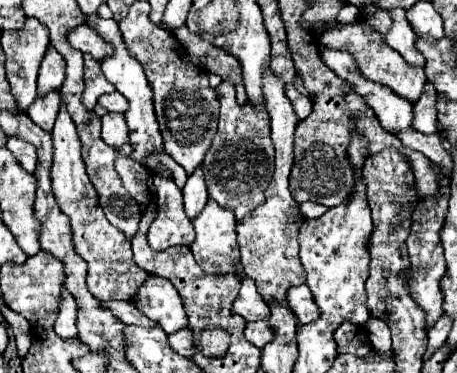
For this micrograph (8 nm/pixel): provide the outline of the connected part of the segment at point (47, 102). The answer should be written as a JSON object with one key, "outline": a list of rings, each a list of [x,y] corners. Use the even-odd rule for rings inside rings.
{"outline":[[[48,93],[46,97],[38,97],[30,105],[28,117],[32,117],[32,121],[36,121],[36,125],[40,125],[44,131],[50,131],[56,121],[58,107],[60,107],[60,93]]]}

